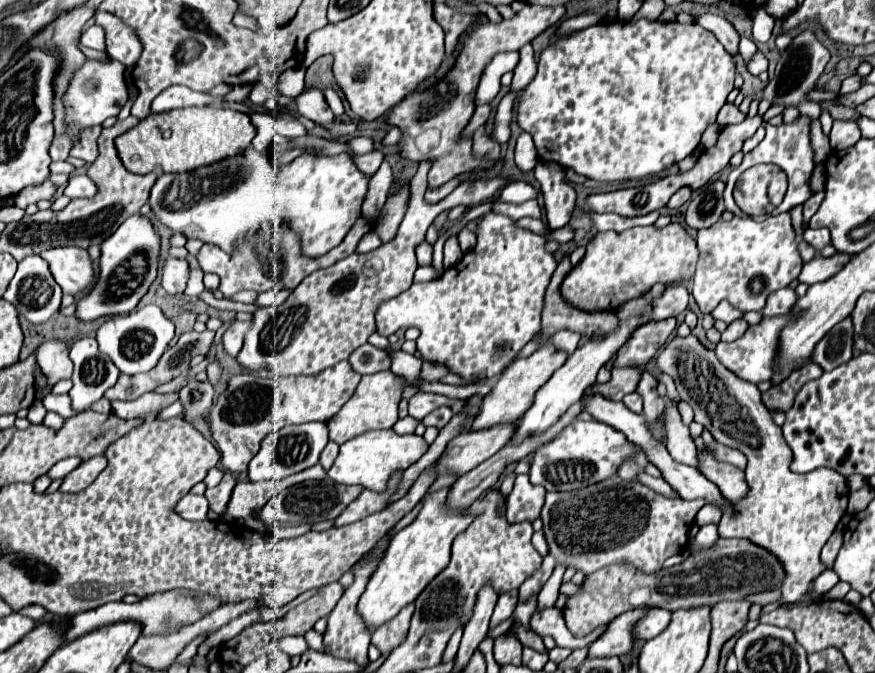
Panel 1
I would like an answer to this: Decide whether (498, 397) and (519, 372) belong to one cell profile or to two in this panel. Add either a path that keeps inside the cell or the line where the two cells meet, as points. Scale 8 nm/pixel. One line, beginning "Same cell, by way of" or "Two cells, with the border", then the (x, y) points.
Same cell, by way of (506, 383)

